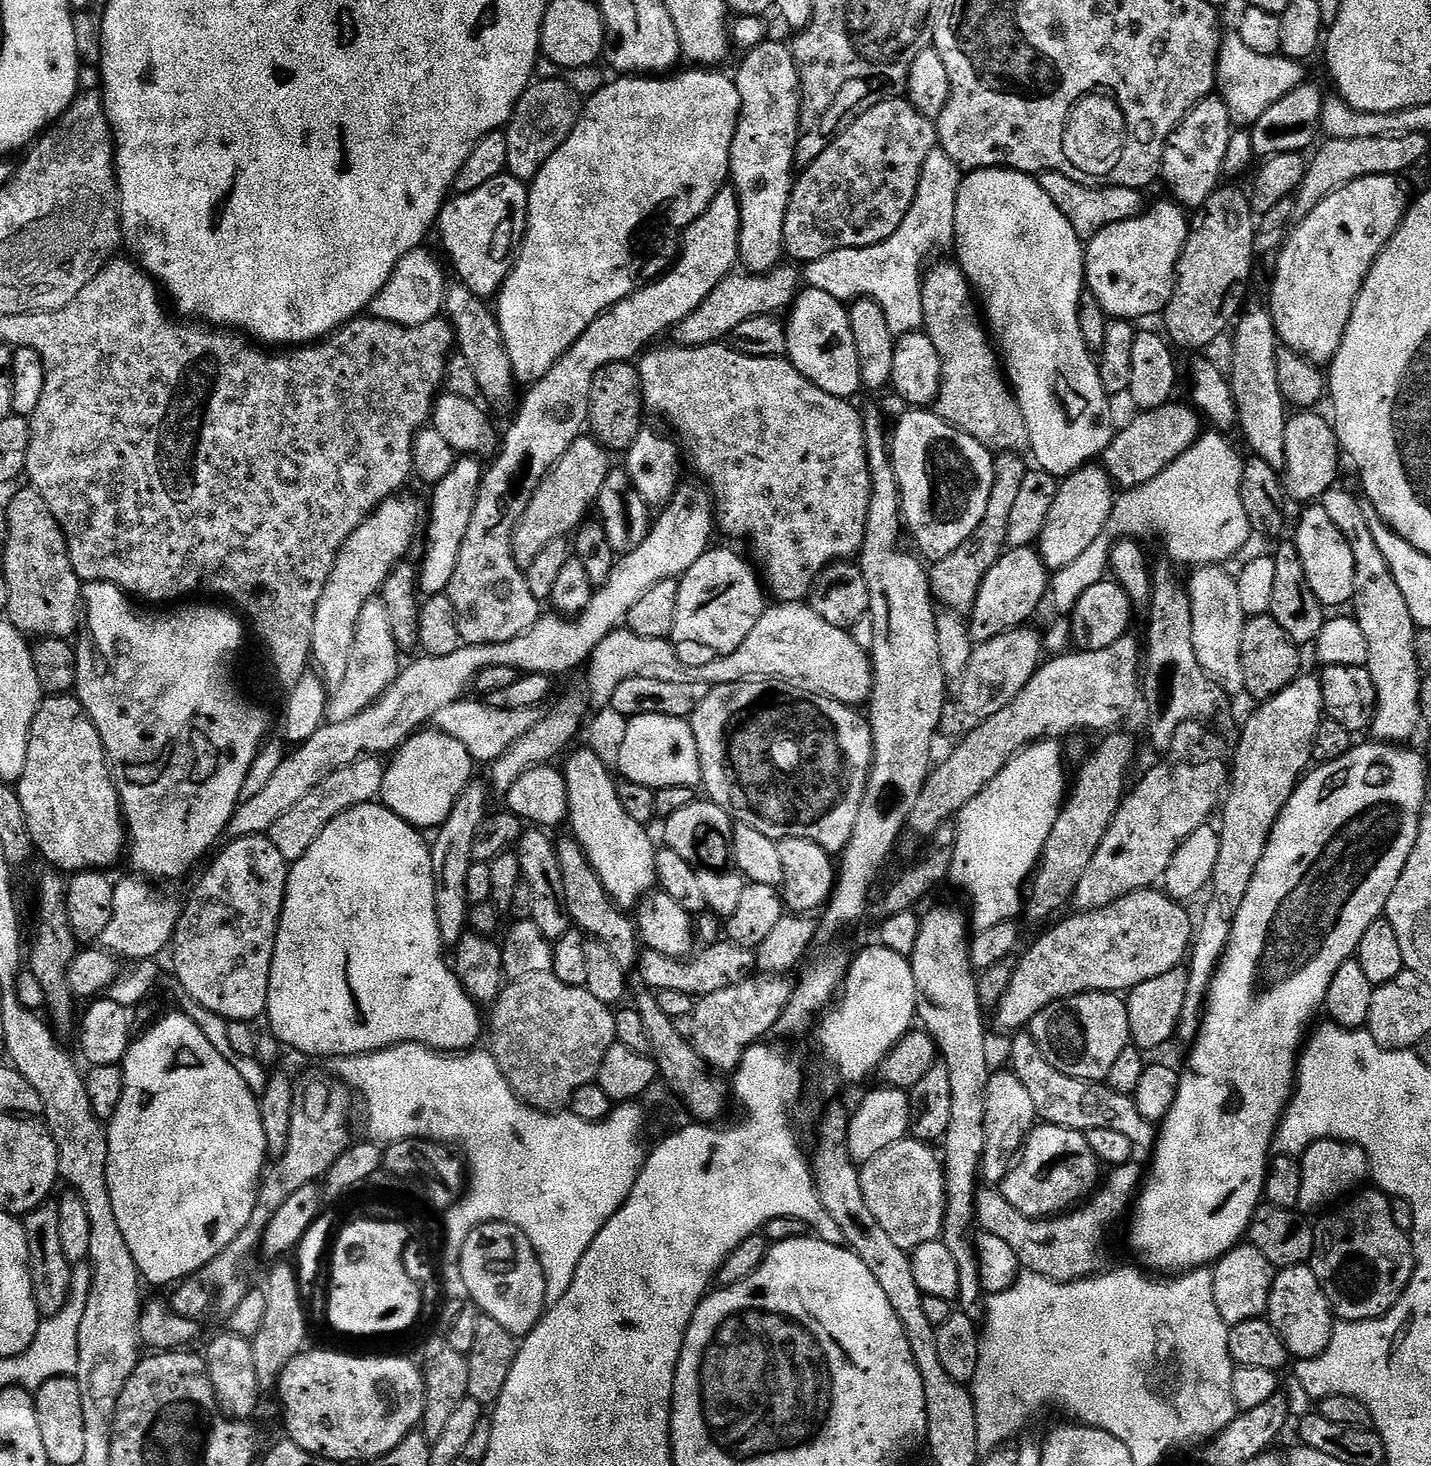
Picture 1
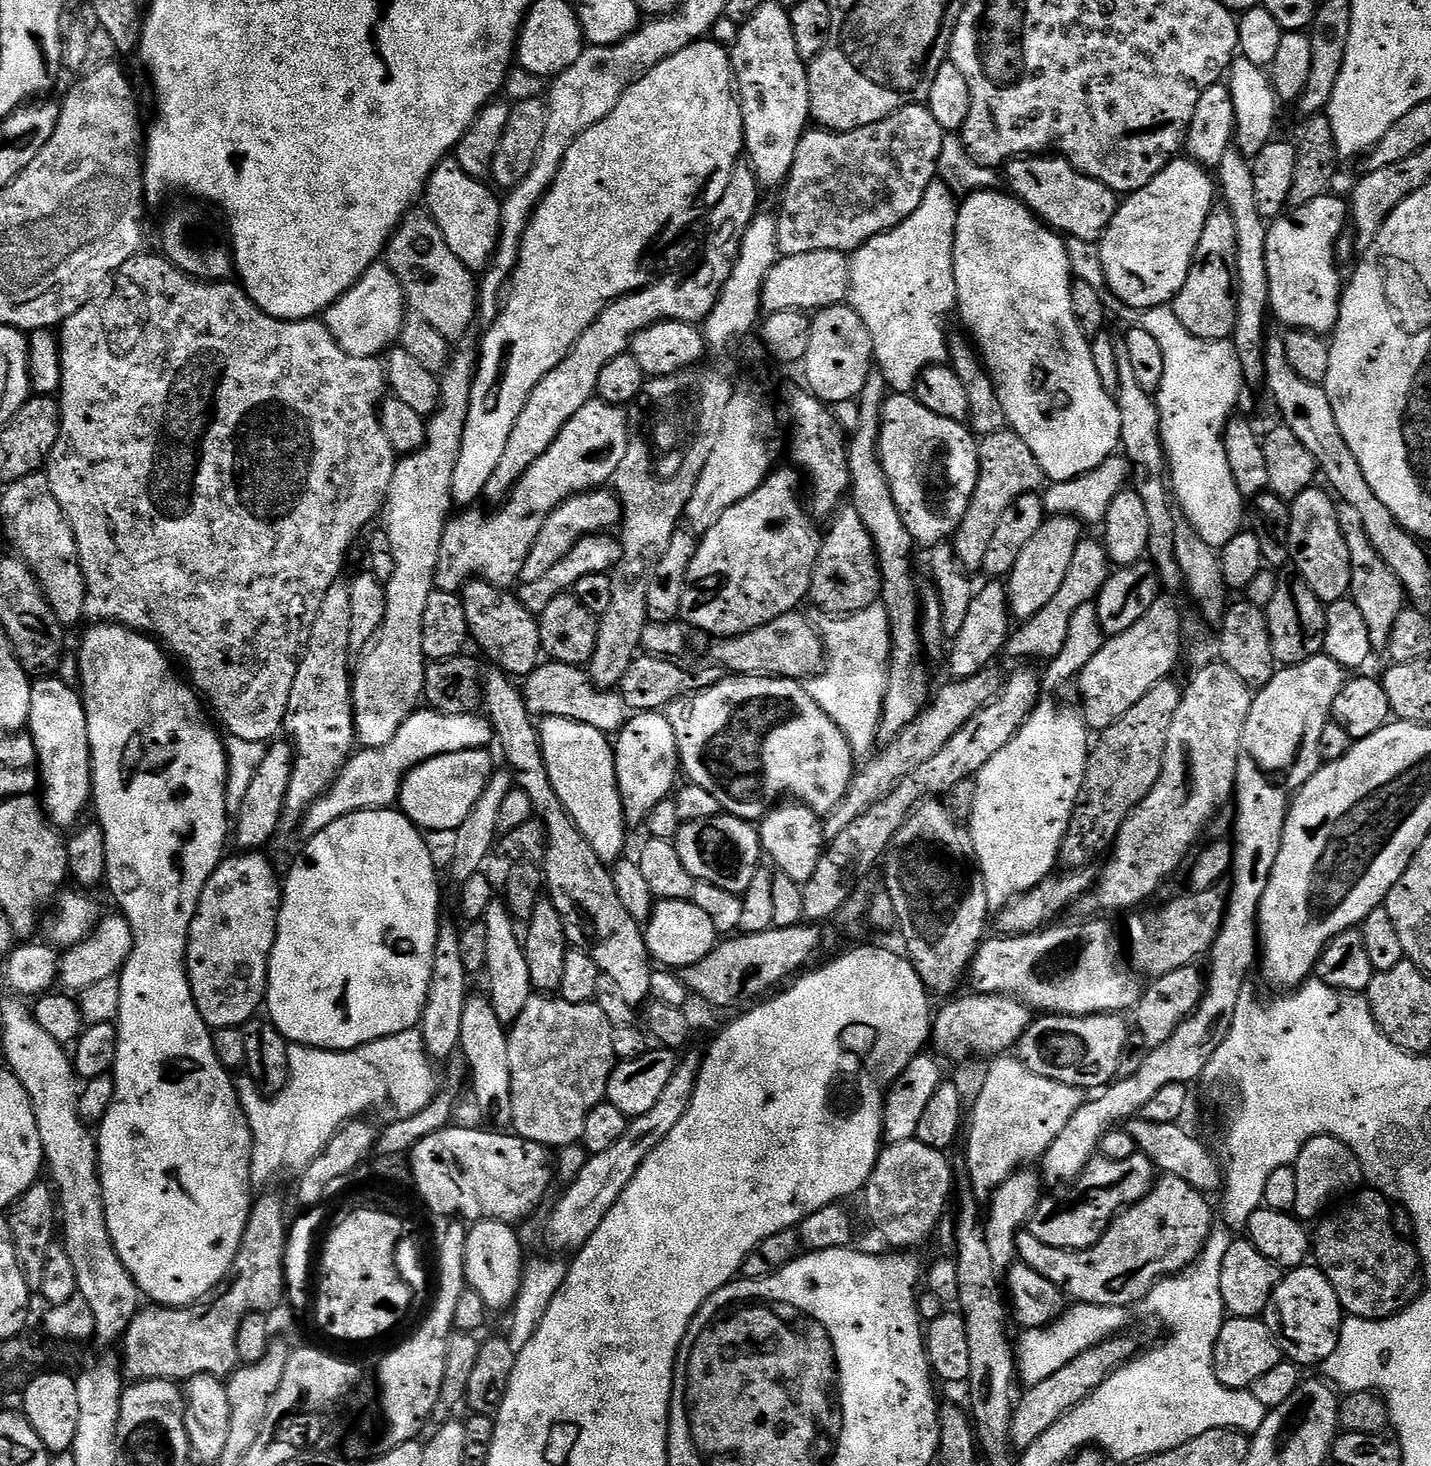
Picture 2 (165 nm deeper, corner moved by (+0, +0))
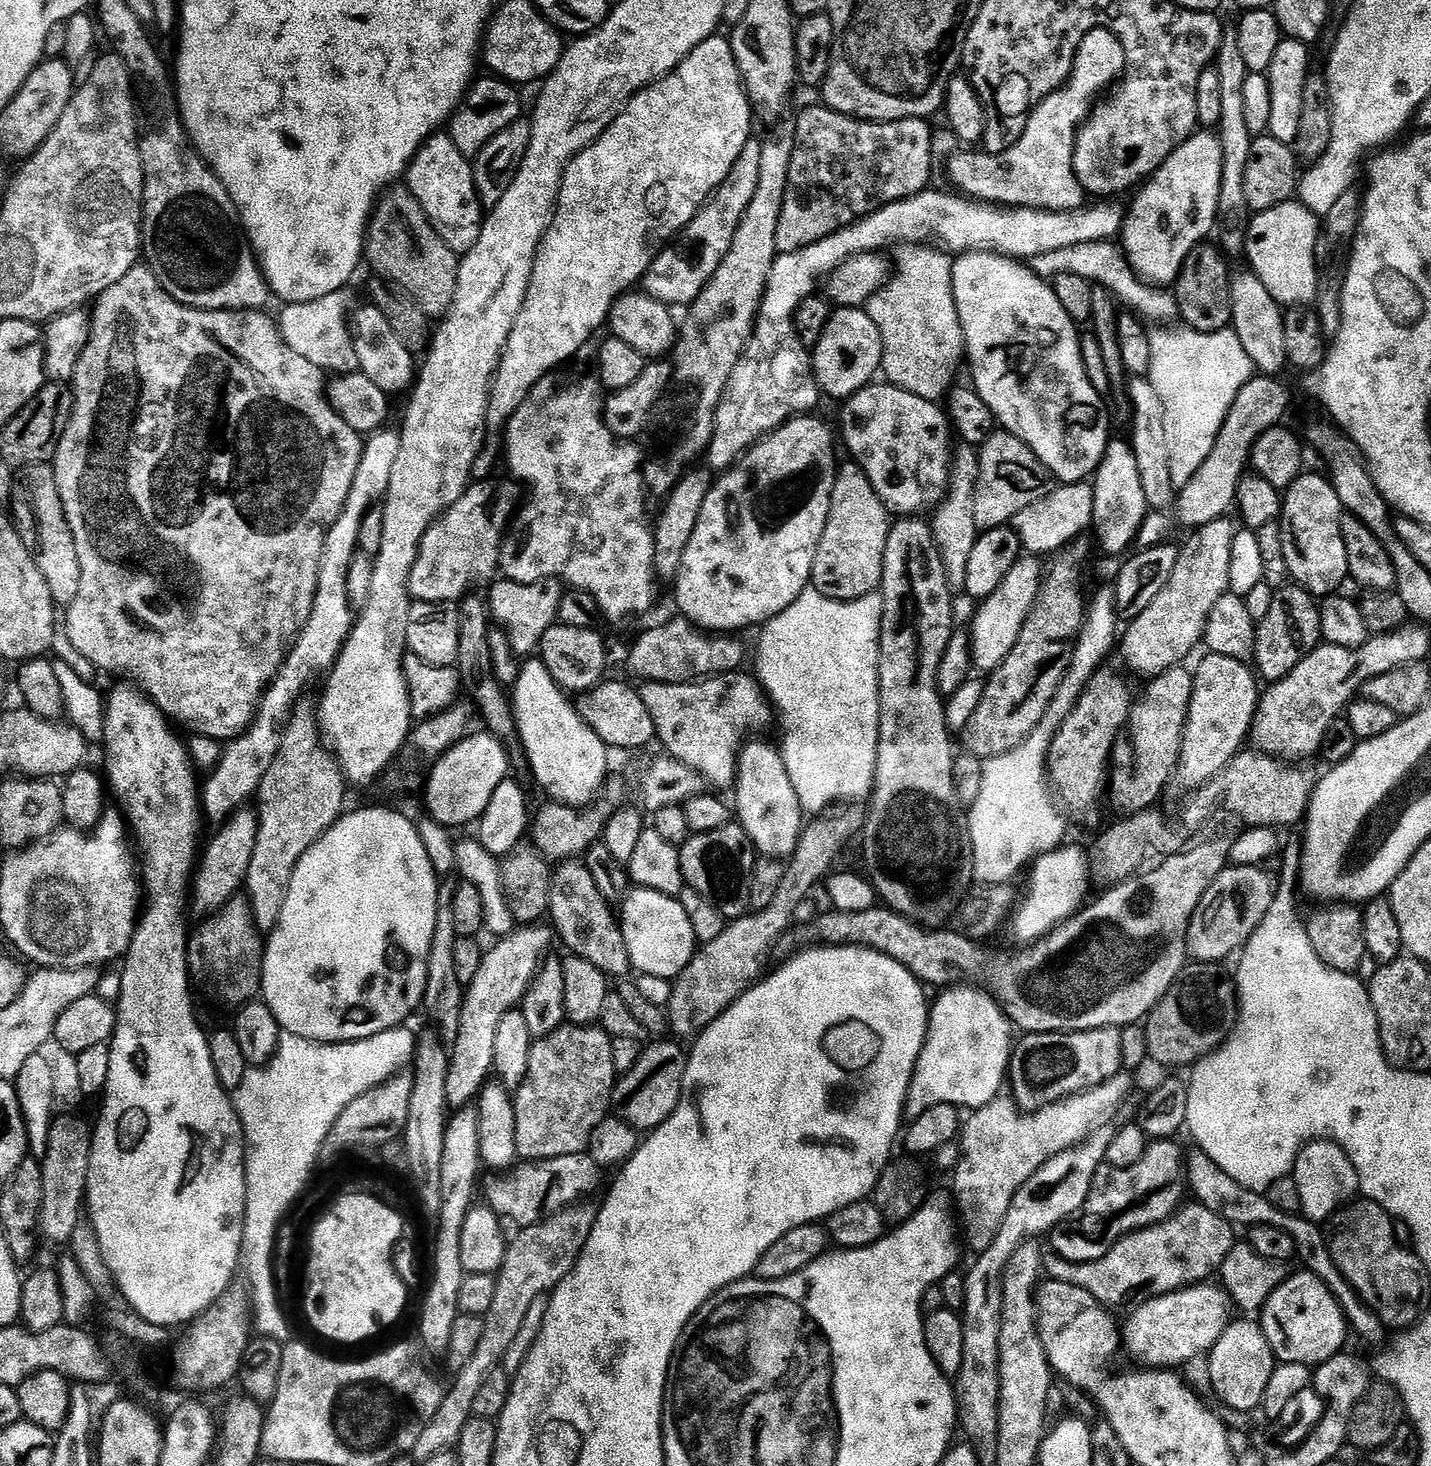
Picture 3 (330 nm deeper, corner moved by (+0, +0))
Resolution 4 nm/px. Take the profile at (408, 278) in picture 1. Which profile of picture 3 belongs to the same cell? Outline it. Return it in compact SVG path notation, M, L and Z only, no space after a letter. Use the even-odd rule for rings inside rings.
M338 291L314 302L285 303L280 318L278 316L279 332L290 350L302 354L302 358L314 362L314 366L328 374L343 374L358 369L358 356L354 354L350 327L350 307L344 295L343 291Z

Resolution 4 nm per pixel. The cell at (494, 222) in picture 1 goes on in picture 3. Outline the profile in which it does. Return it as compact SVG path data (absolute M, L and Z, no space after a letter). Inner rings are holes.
M433 134L425 140L408 165L406 186L414 198L418 198L422 210L426 210L426 218L430 218L434 230L438 230L442 242L446 242L450 250L463 254L474 247L484 225L486 210L480 205L474 186L472 160L454 146L451 135Z

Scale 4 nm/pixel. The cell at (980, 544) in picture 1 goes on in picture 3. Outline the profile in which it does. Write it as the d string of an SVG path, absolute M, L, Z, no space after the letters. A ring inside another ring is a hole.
M997 430L985 444L979 445L978 455L980 473L976 487L974 518L982 530L1011 525L1014 517L1022 510L1026 510L1026 506L1038 502L1038 498L1046 498L1046 494L1050 494L1053 490L1054 477L1050 469L1040 461L1038 454L1034 454L1034 450L1030 450L1030 446L1026 446L1026 442L1022 442L1016 436L1011 436L1009 432Z

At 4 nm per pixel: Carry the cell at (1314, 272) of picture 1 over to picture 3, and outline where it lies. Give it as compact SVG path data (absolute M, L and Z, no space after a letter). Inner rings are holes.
M1299 202L1279 204L1270 210L1255 213L1244 229L1243 255L1248 255L1247 267L1256 273L1256 277L1270 290L1270 298L1274 298L1282 306L1308 306L1315 301L1320 272L1316 268L1316 239L1322 236L1322 220Z

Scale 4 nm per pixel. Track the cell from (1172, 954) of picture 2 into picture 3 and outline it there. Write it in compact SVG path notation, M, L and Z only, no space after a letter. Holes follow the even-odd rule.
M1235 865L1225 868L1222 874L1206 890L1194 918L1190 922L1188 931L1188 955L1193 961L1203 962L1205 964L1214 964L1224 962L1227 956L1235 957L1243 949L1244 945L1258 930L1258 926L1266 918L1270 910L1270 902L1274 902L1277 881L1267 872L1267 867L1254 865Z

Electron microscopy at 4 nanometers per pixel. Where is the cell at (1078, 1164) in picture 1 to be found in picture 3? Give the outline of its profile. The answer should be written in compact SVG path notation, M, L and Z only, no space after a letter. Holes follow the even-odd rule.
M1172 1138L1149 1143L1142 1162L1129 1168L1115 1168L1107 1162L1101 1164L1078 1215L1052 1229L1051 1251L1070 1262L1094 1262L1122 1237L1171 1218L1186 1200L1186 1152L1184 1156L1176 1143Z

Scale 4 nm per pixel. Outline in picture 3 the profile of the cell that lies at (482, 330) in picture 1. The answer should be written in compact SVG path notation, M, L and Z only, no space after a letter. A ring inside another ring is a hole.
M407 186L389 187L375 201L364 237L364 256L367 263L368 260L372 263L377 277L405 288L425 316L443 317L454 302L461 257L442 242L438 230L426 218L426 210L422 210L418 198L414 198Z

